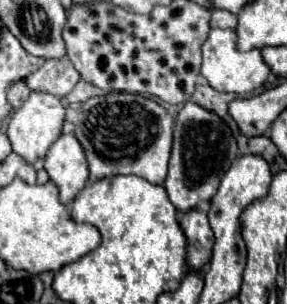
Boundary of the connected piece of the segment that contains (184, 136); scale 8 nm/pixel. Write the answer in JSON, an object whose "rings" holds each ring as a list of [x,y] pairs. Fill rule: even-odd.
{"rings":[[[188,101],[174,123],[174,145],[168,177],[164,183],[168,199],[172,201],[176,211],[184,213],[198,207],[200,201],[210,201],[218,191],[224,171],[228,171],[228,167],[236,159],[236,151],[236,139],[232,137],[228,125],[216,113]]]}

